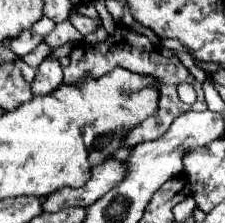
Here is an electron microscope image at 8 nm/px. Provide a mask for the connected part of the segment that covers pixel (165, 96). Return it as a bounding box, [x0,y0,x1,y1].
[63,23,205,147]

